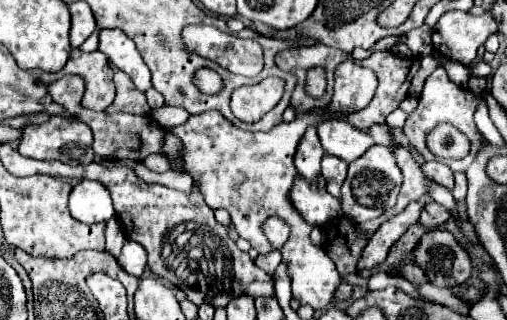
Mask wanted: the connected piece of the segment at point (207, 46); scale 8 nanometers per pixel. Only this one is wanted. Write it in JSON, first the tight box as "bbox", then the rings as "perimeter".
{"bbox":[183,25,263,77],"perimeter":[[[191,25],[183,29],[183,41],[189,51],[219,63],[235,75],[255,77],[263,69],[263,49],[253,39],[239,39],[209,25]]]}

